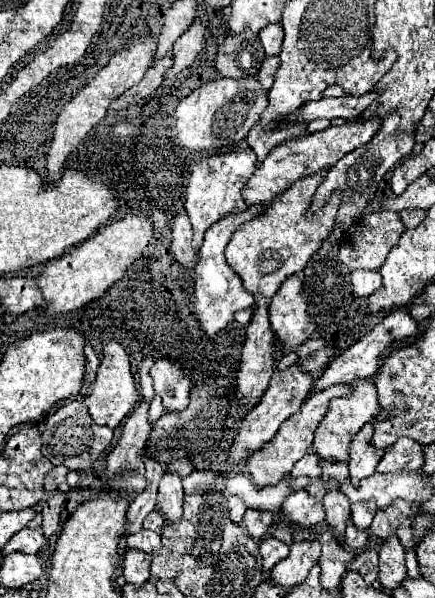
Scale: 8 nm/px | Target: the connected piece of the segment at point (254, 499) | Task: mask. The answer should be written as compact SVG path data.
M232 473L230 477L222 479L222 491L220 495L226 497L240 497L246 507L250 509L258 509L258 511L280 511L284 499L288 495L292 495L294 491L306 489L310 483L310 477L292 477L292 483L288 483L286 479L282 479L278 485L272 487L258 487L250 477L242 475L242 473Z

